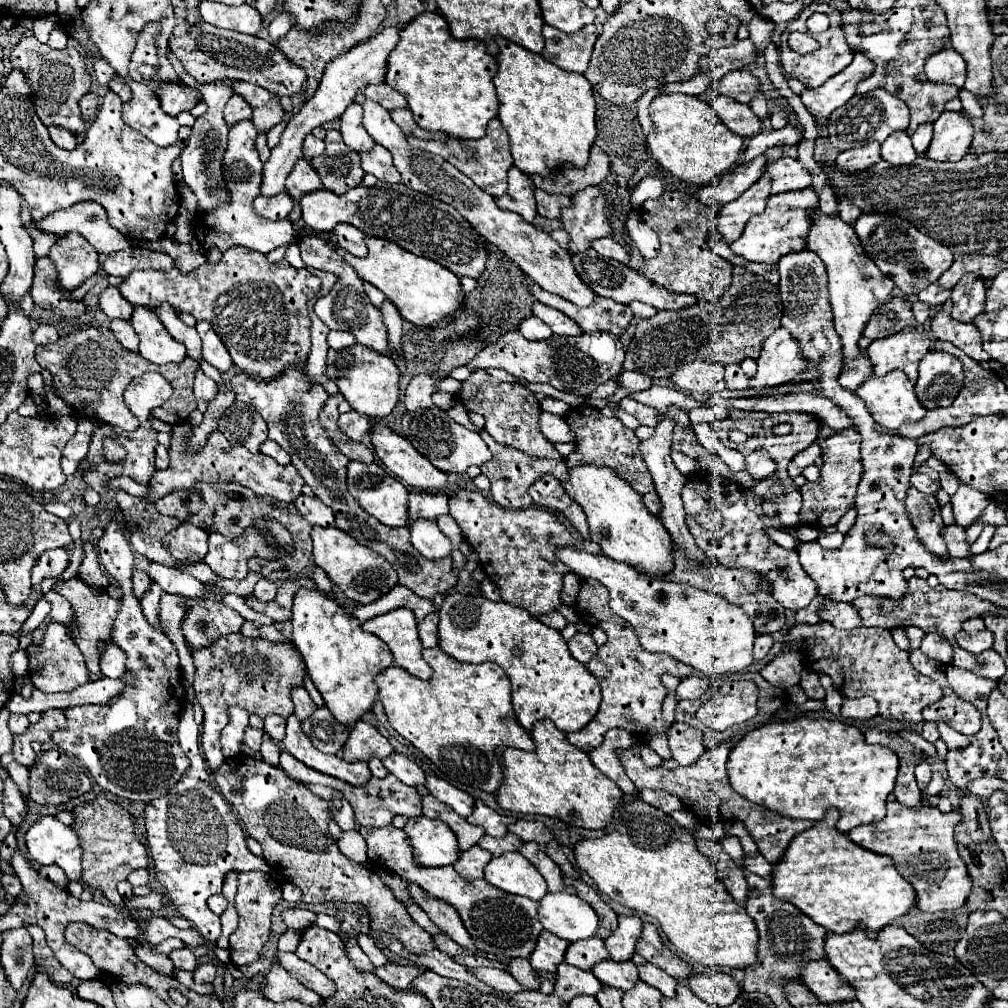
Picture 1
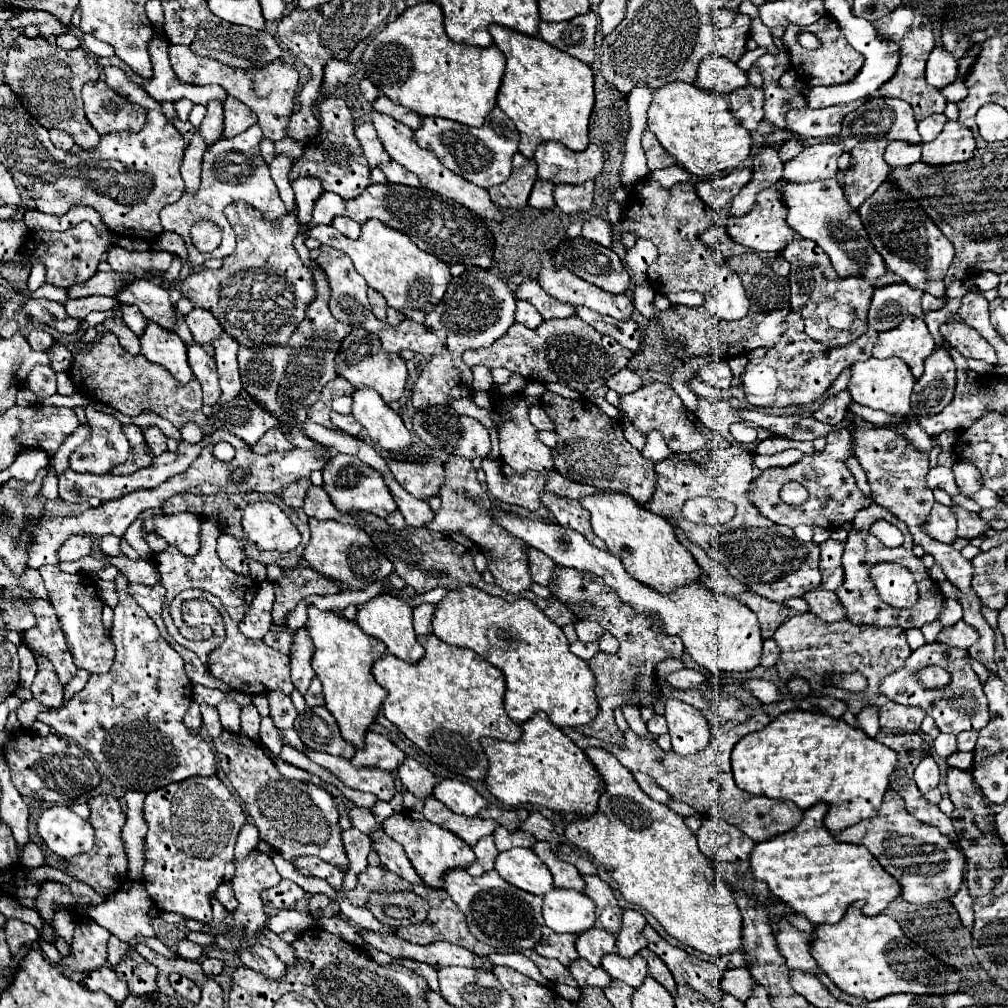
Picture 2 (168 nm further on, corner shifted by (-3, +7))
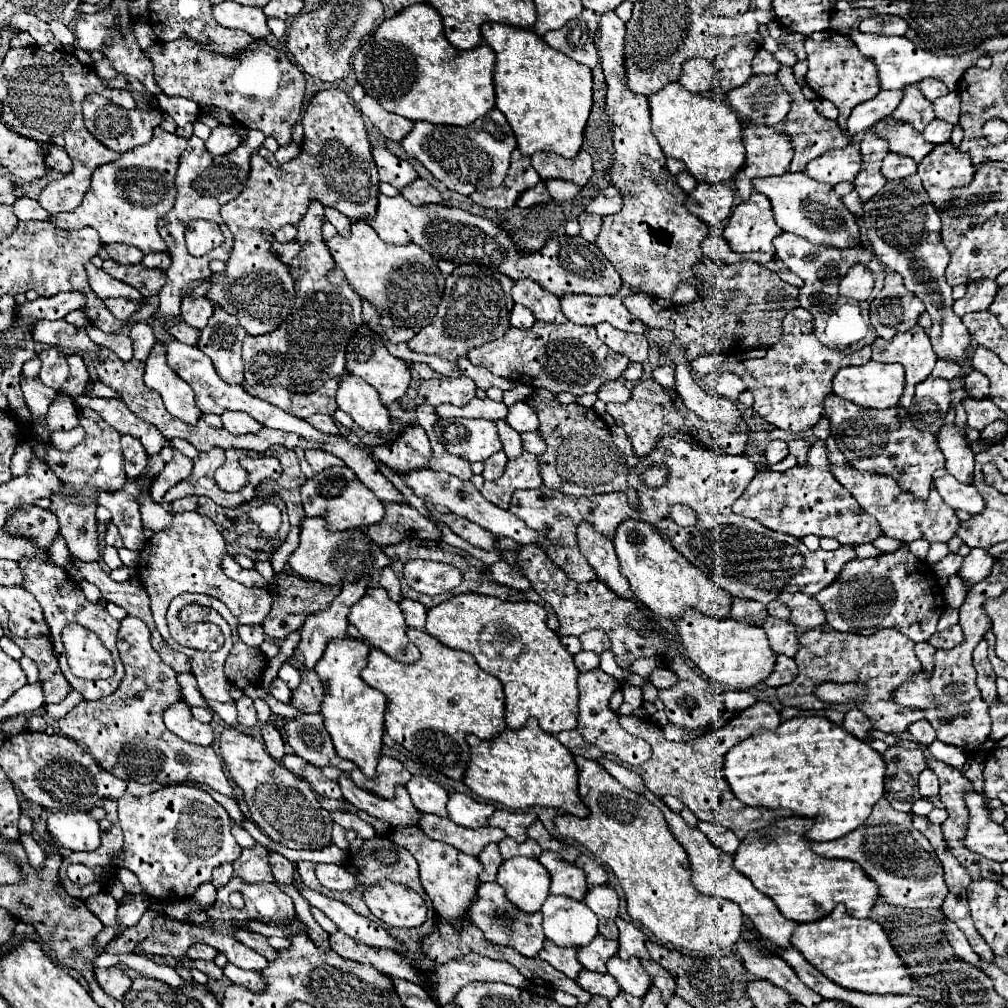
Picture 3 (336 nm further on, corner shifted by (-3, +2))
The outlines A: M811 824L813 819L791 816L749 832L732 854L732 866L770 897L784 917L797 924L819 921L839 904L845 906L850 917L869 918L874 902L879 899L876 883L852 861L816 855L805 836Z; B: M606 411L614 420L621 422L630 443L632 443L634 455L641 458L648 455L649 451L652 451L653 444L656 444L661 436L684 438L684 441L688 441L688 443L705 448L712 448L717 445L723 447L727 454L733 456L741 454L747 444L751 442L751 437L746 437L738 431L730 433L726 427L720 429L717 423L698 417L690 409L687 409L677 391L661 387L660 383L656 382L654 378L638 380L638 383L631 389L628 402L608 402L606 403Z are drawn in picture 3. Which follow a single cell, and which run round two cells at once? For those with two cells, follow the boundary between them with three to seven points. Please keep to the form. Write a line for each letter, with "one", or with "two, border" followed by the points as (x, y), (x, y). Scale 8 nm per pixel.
A: one
B: one

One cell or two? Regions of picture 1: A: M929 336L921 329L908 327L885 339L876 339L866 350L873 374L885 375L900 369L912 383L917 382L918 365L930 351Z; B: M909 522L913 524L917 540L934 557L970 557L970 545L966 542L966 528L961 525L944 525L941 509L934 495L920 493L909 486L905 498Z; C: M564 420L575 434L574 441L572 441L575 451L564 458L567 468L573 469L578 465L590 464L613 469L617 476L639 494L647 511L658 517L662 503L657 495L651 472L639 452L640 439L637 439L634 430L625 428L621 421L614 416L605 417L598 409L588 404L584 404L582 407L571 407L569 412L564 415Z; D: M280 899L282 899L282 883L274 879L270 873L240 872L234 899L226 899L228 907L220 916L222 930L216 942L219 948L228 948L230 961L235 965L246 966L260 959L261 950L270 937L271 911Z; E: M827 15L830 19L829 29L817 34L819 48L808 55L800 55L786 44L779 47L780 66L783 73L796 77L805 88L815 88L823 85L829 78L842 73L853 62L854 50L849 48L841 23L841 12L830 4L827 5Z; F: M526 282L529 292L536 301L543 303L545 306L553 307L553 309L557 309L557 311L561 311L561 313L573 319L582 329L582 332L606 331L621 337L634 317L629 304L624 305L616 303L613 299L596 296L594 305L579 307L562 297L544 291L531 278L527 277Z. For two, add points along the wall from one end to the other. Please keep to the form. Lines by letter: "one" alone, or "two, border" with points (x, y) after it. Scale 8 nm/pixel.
A: one
B: two, border (944, 525), (940, 530), (940, 534), (950, 556)
C: one
D: two, border (234, 899), (237, 925), (227, 939), (227, 946)
E: one
F: one

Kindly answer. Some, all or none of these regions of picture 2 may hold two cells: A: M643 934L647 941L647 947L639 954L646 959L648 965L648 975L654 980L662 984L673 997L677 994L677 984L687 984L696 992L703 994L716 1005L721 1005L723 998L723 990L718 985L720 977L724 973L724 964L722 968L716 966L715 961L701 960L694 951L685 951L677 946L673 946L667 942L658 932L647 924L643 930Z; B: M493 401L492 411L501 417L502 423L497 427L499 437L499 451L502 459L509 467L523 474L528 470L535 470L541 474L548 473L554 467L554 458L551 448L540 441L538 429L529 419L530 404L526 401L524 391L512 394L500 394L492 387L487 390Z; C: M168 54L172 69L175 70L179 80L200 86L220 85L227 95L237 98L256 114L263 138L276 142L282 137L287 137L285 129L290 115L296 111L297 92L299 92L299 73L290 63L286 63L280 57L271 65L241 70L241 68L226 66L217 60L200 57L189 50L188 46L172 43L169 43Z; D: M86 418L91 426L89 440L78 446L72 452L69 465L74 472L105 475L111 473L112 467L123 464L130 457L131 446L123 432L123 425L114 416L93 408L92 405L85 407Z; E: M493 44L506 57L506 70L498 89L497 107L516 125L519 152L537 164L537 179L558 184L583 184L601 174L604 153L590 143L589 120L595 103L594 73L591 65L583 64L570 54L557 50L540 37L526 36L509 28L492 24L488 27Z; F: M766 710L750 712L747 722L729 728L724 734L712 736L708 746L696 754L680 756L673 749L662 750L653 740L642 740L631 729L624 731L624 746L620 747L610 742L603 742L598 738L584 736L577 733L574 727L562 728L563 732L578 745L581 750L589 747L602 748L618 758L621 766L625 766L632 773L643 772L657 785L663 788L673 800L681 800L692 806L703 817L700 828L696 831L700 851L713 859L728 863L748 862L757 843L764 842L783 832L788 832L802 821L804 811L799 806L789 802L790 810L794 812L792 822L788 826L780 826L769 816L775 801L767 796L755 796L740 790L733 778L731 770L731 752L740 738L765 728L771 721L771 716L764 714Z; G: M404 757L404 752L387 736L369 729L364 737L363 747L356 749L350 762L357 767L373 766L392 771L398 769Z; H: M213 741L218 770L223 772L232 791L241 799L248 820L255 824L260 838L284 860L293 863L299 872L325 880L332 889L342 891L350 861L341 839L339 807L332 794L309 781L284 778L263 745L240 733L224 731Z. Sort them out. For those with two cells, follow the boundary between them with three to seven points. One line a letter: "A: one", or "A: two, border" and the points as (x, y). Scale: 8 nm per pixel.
A: two, border (646, 947), (661, 960), (677, 983)
B: one
C: one
D: one
E: two, border (590, 144), (580, 151), (574, 151), (560, 141), (546, 141), (535, 150), (533, 158)
F: two, border (703, 817), (723, 818), (757, 842)
G: one
H: two, border (293, 863), (302, 856), (317, 856), (345, 872)

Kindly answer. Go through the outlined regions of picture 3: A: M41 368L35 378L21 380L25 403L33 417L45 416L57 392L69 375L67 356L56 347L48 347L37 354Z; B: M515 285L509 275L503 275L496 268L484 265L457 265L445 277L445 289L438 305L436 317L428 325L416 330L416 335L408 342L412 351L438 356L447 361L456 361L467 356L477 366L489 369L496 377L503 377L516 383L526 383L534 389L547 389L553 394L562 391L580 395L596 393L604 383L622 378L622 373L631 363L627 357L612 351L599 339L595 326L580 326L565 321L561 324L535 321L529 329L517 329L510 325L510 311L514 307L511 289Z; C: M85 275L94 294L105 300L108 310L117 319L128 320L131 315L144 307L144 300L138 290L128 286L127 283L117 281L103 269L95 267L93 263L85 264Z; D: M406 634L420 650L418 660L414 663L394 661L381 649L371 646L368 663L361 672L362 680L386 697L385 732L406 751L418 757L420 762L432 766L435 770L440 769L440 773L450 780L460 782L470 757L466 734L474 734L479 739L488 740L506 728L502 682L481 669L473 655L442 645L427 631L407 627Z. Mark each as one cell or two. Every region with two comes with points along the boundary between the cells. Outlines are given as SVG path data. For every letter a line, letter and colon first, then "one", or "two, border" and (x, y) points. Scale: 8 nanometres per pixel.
A: two, border (37, 376), (45, 385), (53, 388), (56, 392)
B: two, border (510, 325), (497, 338), (470, 348), (467, 351), (467, 355)
C: two, border (105, 300), (115, 296), (132, 300), (143, 300)
D: one

